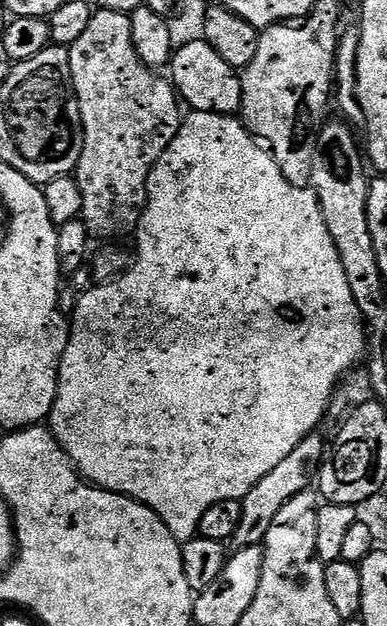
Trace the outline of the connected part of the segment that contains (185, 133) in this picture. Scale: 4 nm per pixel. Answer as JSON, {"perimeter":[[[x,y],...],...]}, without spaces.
{"perimeter":[[[193,111],[185,114],[183,123],[178,129],[176,139],[172,139],[172,143],[168,143],[164,155],[160,155],[160,159],[154,164],[150,172],[150,178],[146,184],[146,206],[136,230],[137,237],[138,254],[133,254],[132,264],[126,272],[109,283],[95,284],[95,289],[88,290],[79,299],[78,306],[74,309],[74,317],[72,313],[72,320],[69,322],[70,342],[64,351],[62,362],[60,363],[56,403],[52,407],[48,418],[48,428],[53,433],[54,438],[57,439],[59,445],[62,446],[62,450],[66,453],[67,457],[69,457],[71,465],[78,470],[85,480],[99,489],[107,489],[113,493],[123,493],[124,496],[131,497],[131,499],[138,501],[142,505],[147,505],[161,519],[164,527],[168,527],[168,531],[172,531],[172,535],[176,540],[180,543],[185,543],[198,536],[200,518],[204,516],[204,511],[208,511],[208,507],[212,507],[212,503],[224,503],[224,499],[241,501],[242,498],[248,495],[248,491],[252,491],[252,487],[256,487],[256,483],[260,483],[260,479],[264,479],[264,475],[268,475],[268,471],[272,471],[272,467],[280,467],[280,463],[284,463],[284,459],[288,459],[288,455],[292,455],[295,447],[306,436],[319,428],[318,424],[321,423],[322,416],[324,418],[327,416],[331,400],[335,396],[336,390],[334,388],[341,383],[342,376],[358,360],[361,362],[367,356],[366,337],[368,341],[368,329],[359,314],[356,303],[352,299],[352,291],[349,289],[348,279],[344,275],[344,263],[340,263],[340,255],[336,251],[336,243],[332,243],[332,235],[328,235],[328,227],[324,223],[322,208],[313,188],[301,189],[292,183],[288,183],[288,179],[284,179],[284,175],[280,171],[276,159],[270,154],[270,150],[263,147],[255,138],[250,136],[250,132],[246,130],[246,126],[242,124],[237,116],[225,113],[196,113]]]}

